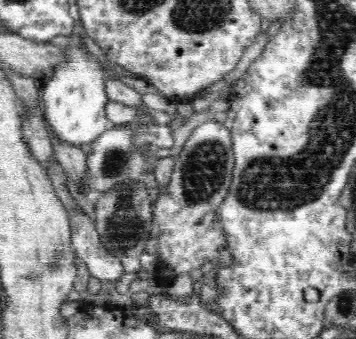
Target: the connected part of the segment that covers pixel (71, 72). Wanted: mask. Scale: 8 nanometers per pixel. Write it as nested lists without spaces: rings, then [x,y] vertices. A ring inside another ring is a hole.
[[[78,46],[63,52],[66,60],[60,62],[52,74],[40,79],[43,114],[53,134],[61,142],[72,146],[91,144],[110,128],[110,120],[105,113],[106,103],[110,101],[105,91],[106,73],[90,52]]]

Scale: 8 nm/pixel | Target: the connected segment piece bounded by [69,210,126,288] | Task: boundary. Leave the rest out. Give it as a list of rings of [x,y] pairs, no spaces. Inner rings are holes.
[[[82,210],[74,216],[69,216],[71,224],[71,243],[76,256],[86,263],[91,276],[98,278],[107,285],[114,285],[126,274],[118,256],[112,256],[110,251],[100,242],[100,234],[92,220]]]

